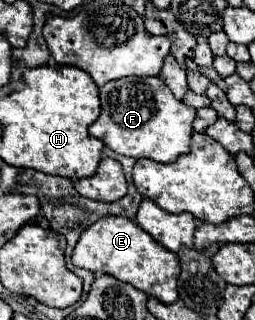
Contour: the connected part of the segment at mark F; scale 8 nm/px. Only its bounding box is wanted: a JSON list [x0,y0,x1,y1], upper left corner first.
[88,77,196,163]

